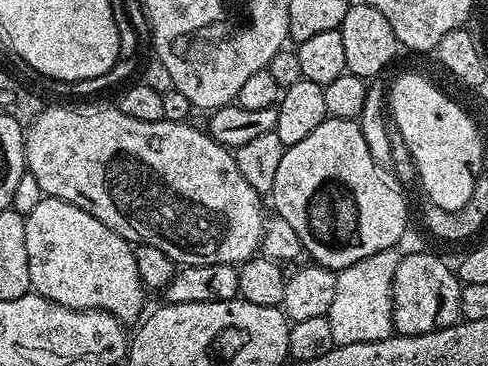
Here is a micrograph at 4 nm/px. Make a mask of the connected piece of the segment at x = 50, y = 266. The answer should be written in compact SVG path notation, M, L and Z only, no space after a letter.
M44 196L25 217L25 254L29 254L29 278L34 295L44 296L73 310L96 308L108 312L116 316L124 326L134 325L144 315L145 289L141 274L137 274L137 258L131 241L109 230L105 222L81 210L81 206L73 206L73 202L65 202L61 198Z

